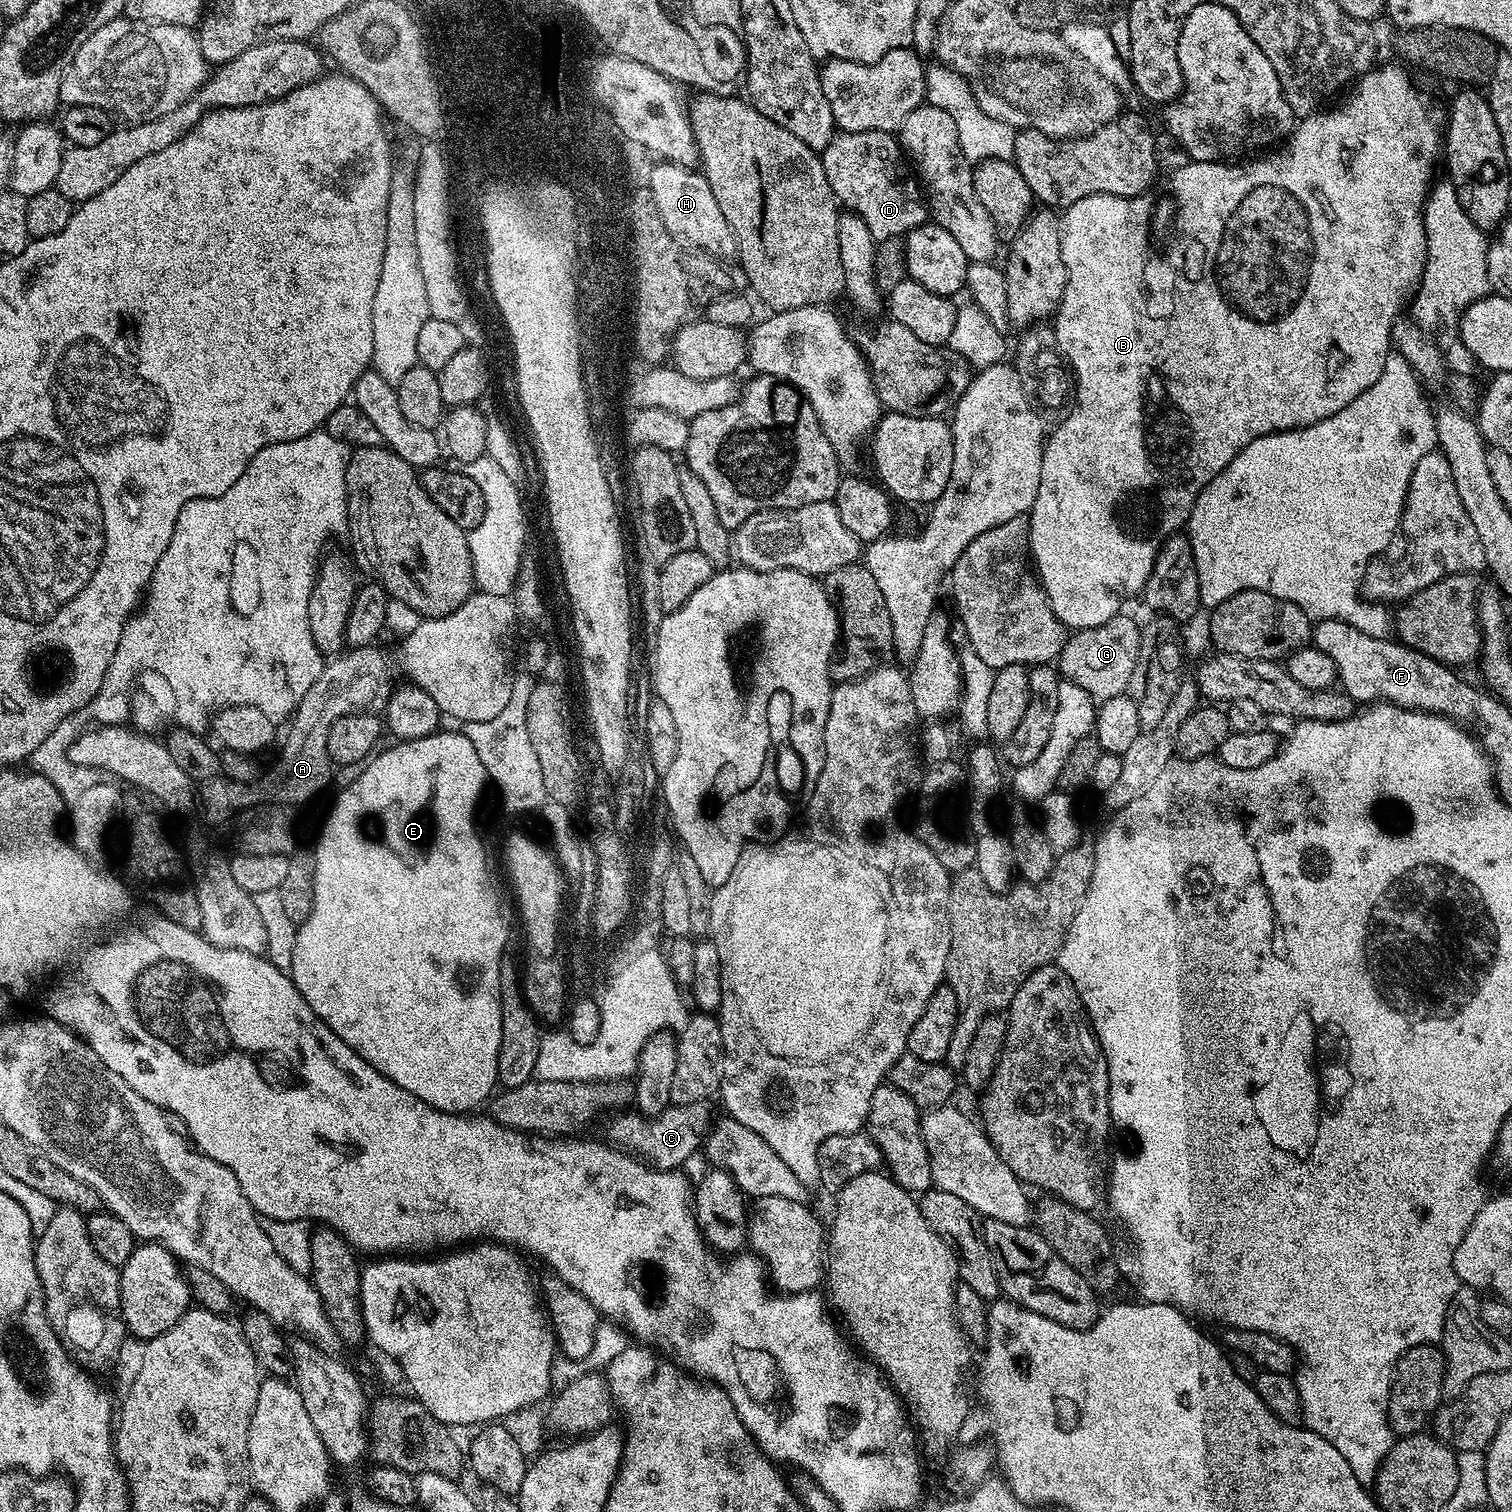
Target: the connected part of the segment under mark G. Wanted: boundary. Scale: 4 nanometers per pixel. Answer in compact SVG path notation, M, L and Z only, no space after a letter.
M1124 615L1112 616L1110 622L1102 622L1102 626L1073 631L1065 639L1058 657L1059 675L1074 682L1074 686L1082 686L1082 690L1086 690L1086 694L1097 702L1118 698L1129 691L1131 674L1140 650L1141 625Z

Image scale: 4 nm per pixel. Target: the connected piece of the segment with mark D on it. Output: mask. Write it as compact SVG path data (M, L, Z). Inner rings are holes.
M837 131L822 150L822 159L826 178L837 201L847 211L860 216L873 240L907 237L929 219L930 212L921 193L916 193L914 185L900 181L905 157L899 139L893 133Z

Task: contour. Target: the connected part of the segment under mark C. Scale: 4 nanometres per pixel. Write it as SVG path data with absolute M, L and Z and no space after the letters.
M707 1103L703 1104L672 1104L664 1112L658 1114L652 1119L640 1115L636 1110L624 1112L621 1116L616 1116L612 1120L612 1125L608 1128L607 1139L613 1145L619 1146L632 1153L637 1158L643 1158L651 1167L662 1168L665 1170L676 1170L684 1164L696 1151L701 1151L702 1145L708 1139L708 1133L714 1127L714 1115L708 1109Z

